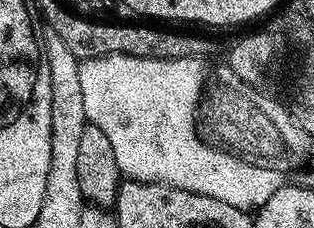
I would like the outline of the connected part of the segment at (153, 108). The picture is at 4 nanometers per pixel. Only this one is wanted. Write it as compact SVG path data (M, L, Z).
M110 54L100 58L84 58L79 63L82 99L88 123L105 132L113 144L117 162L155 162L155 170L187 170L187 190L225 200L233 208L248 212L258 211L285 185L281 170L268 170L254 161L236 156L201 137L197 129L199 104L205 85L204 59L193 58L138 58L124 54Z

